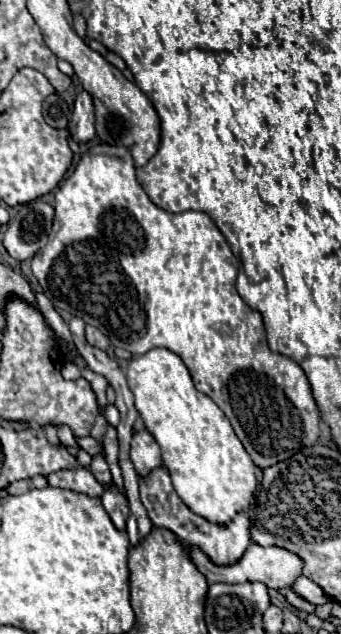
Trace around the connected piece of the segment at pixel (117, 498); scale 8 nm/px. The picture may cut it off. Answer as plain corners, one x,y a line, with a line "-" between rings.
111,486
109,490
105,490
105,494
101,496
101,502
103,502
103,508
109,514
111,522
115,524
115,528
125,530
127,516
129,516
129,506
127,506
123,494
119,492
119,488

